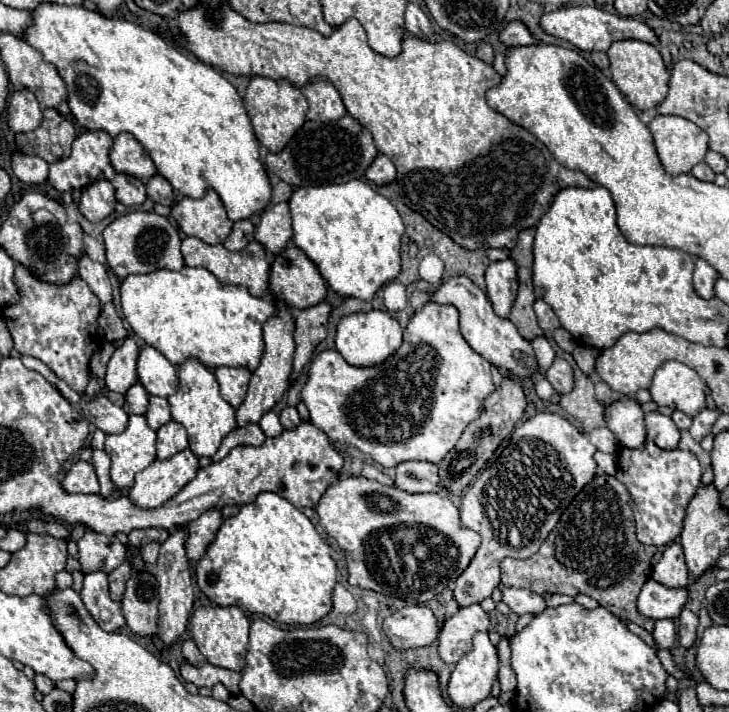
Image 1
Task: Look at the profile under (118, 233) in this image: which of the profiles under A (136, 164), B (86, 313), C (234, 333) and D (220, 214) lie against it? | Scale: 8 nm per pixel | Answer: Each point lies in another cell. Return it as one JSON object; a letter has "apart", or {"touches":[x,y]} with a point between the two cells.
{"A":"apart","B":"apart","C":{"touches":[154,271]},"D":{"touches":[173,222]}}

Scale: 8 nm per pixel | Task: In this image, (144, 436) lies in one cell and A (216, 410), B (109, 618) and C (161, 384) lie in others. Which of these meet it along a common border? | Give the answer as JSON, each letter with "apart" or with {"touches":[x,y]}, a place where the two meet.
{"A":"apart","B":"apart","C":"apart"}

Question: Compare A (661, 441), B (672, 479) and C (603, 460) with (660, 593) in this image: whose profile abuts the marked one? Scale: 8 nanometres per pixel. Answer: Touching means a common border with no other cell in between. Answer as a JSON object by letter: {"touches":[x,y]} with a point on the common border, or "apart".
{"A":"apart","B":"apart","C":"apart"}

